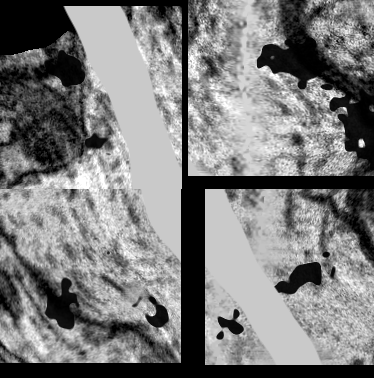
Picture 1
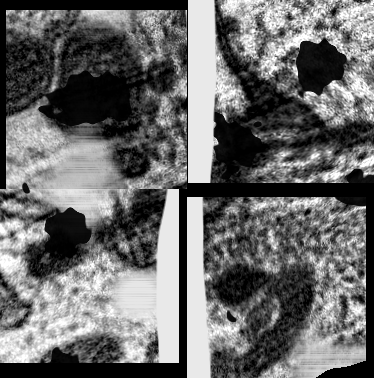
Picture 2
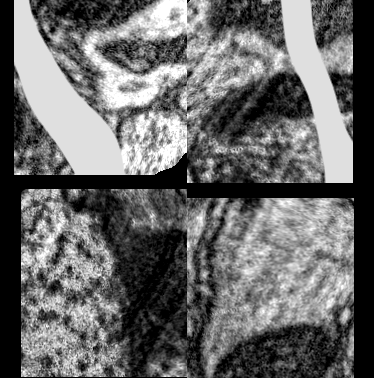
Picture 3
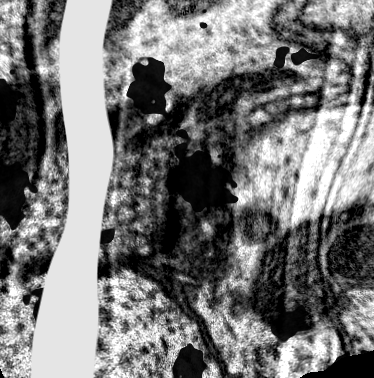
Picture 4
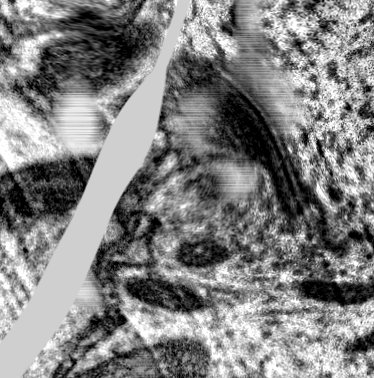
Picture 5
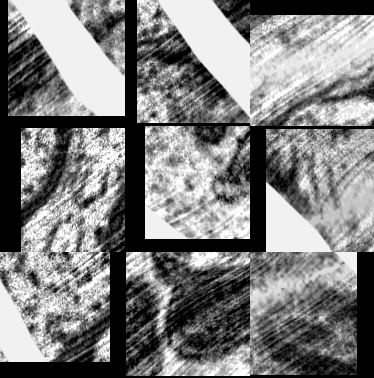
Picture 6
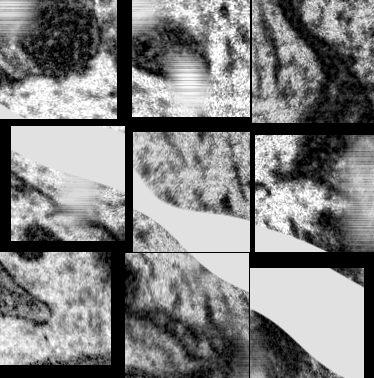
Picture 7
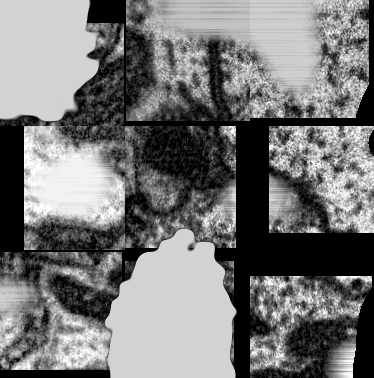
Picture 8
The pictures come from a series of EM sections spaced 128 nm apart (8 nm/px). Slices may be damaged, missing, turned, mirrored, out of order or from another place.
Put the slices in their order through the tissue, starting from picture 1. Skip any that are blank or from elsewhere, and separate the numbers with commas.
1, 7, 6, 2, 4, 8, 5, 3

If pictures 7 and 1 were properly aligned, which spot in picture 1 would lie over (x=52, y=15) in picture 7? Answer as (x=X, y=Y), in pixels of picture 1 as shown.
(x=41, y=108)

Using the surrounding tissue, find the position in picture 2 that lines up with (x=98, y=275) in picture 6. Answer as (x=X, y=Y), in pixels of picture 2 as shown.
(x=255, y=22)

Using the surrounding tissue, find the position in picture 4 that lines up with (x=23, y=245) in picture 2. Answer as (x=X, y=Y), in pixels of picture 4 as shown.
(x=325, y=70)

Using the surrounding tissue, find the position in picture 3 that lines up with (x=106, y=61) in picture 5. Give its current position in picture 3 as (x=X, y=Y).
(x=98, y=94)

